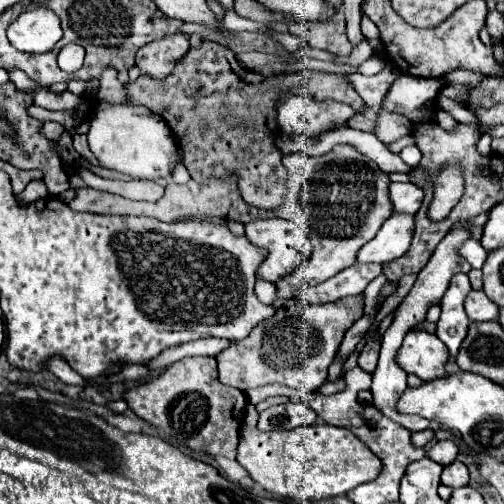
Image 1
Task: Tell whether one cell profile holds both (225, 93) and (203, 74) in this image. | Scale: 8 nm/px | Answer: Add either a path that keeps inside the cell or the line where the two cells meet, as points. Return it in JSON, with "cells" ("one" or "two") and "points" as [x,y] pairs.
{"cells":"one","points":[[213,87]]}

